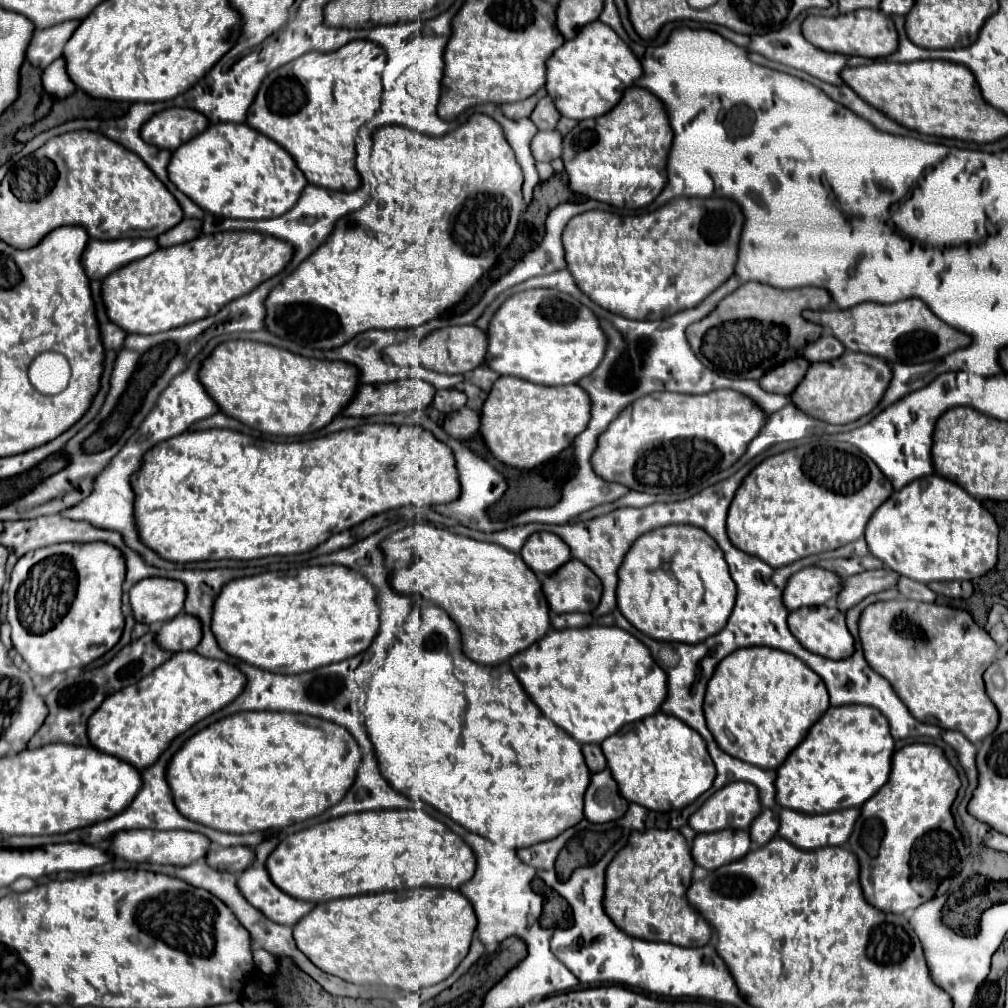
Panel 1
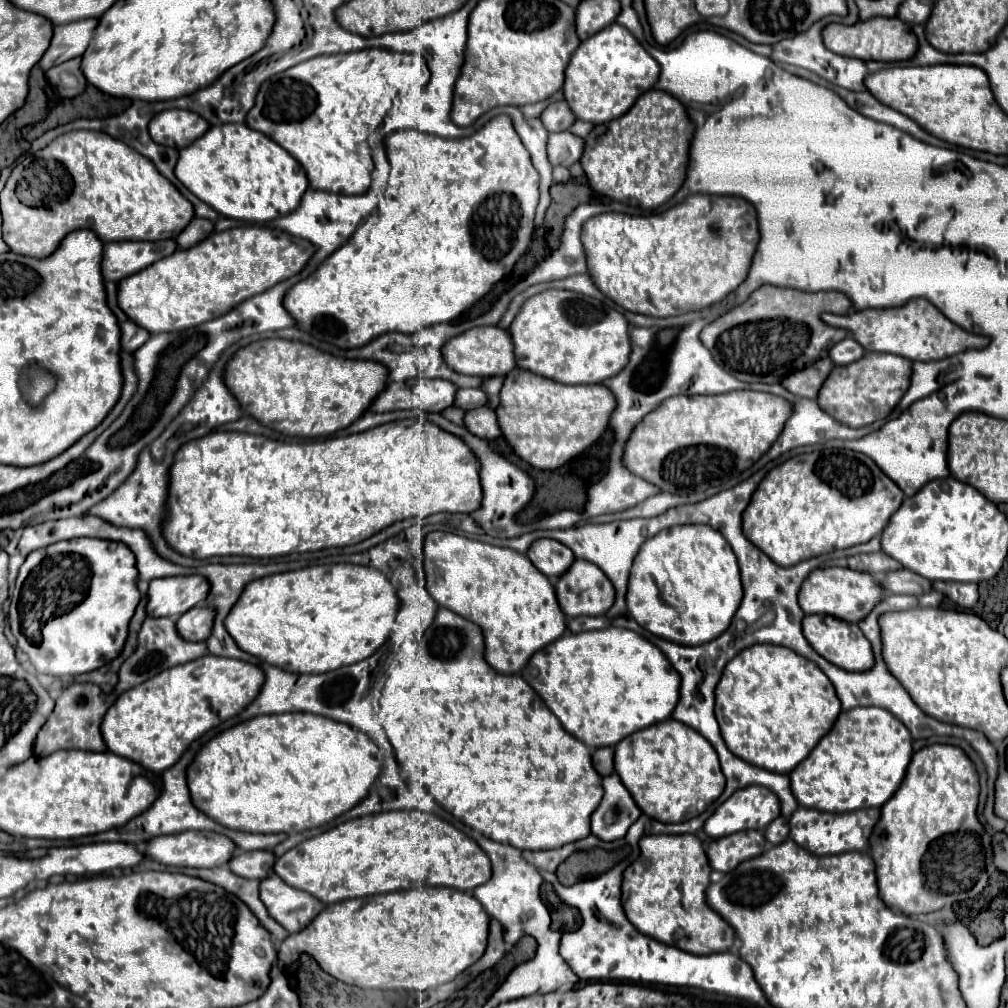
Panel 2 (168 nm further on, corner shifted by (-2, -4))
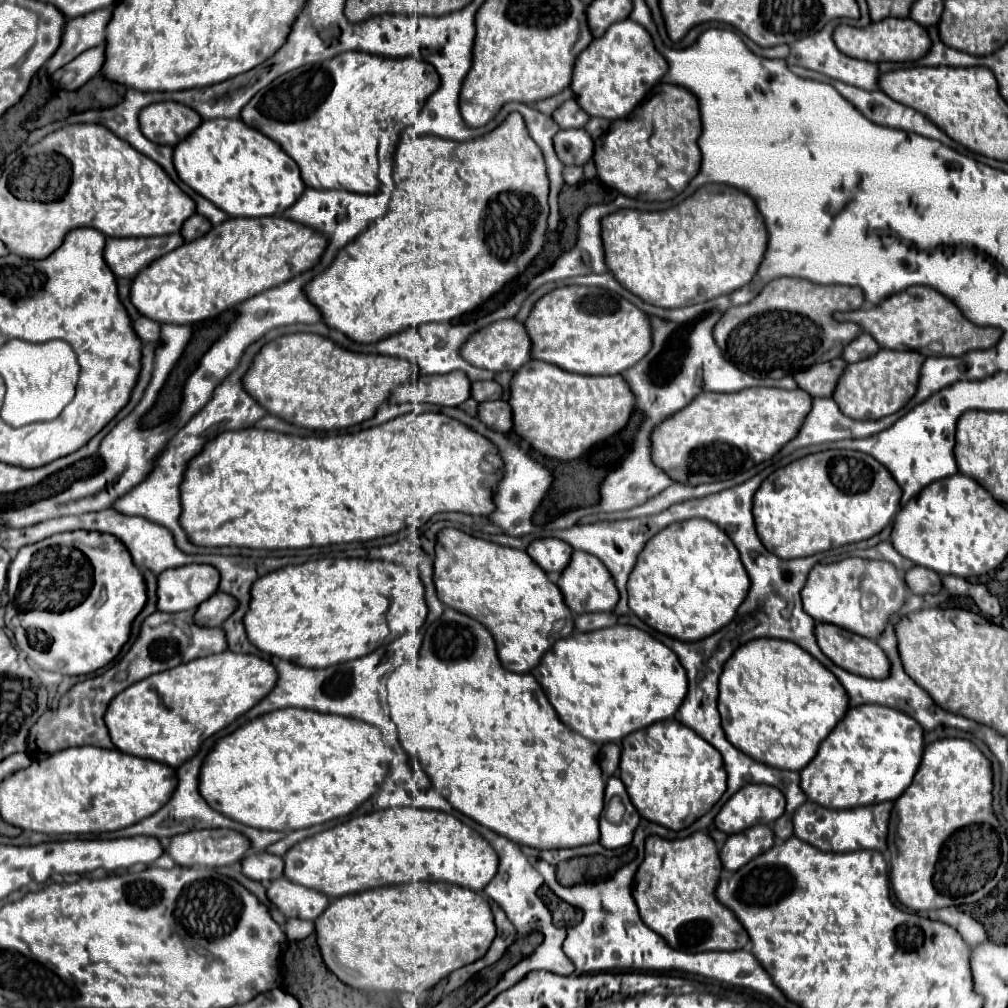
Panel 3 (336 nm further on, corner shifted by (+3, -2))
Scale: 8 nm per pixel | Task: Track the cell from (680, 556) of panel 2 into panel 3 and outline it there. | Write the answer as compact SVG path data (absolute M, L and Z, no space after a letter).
M703 519L659 531L641 551L629 577L629 607L649 627L681 641L699 641L725 627L749 593L751 581L731 537Z

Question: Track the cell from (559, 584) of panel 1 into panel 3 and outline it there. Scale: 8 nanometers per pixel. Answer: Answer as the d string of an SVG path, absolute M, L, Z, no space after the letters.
M573 551L571 563L567 569L561 573L557 581L565 603L575 611L575 613L595 613L595 611L613 611L617 601L619 601L619 591L615 587L615 579L609 575L607 567L603 561L595 555L583 553L583 551Z

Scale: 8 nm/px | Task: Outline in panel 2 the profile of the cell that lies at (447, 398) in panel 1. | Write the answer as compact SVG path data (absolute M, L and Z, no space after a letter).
M458 389L454 407L460 407L464 411L470 411L474 407L486 405L486 393L480 389Z

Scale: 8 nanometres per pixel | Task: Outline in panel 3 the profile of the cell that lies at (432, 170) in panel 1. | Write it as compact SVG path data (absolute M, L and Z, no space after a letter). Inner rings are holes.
M511 113L497 129L493 129L491 133L473 139L473 141L449 141L443 137L435 137L435 135L417 135L415 139L411 137L409 127L403 131L397 151L395 151L395 171L393 171L393 179L395 179L395 191L393 191L393 199L391 199L391 207L387 211L387 215L375 219L367 231L363 231L363 235L359 235L359 239L355 239L353 243L349 243L341 255L337 255L337 259L333 261L333 265L323 271L321 275L317 275L307 287L305 293L309 297L309 301L313 305L319 307L323 321L341 331L343 335L347 335L349 339L357 341L357 343L377 343L379 339L391 337L399 331L405 331L409 327L419 327L423 323L443 323L443 321L451 321L463 313L473 311L475 307L479 307L483 301L487 301L489 297L493 297L507 281L511 281L513 277L521 275L529 263L541 253L543 245L545 245L545 235L547 235L547 217L549 217L549 207L547 207L547 197L549 197L549 177L547 177L547 167L545 167L545 157L539 149L537 143L533 143L531 135L527 133L525 121L519 113ZM415 147L415 153L409 155L409 151ZM499 193L501 193L501 205L499 205Z

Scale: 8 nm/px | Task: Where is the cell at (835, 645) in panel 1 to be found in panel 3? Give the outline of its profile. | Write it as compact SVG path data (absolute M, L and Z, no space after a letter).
M819 623L815 635L821 651L841 669L873 679L885 679L889 675L889 657L875 641L827 623Z

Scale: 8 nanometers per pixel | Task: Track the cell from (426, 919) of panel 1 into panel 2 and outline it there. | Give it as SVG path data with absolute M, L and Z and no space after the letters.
M418 887L326 905L300 933L282 941L278 963L308 953L332 977L360 989L426 991L476 963L488 937L488 915L470 895L450 887Z

